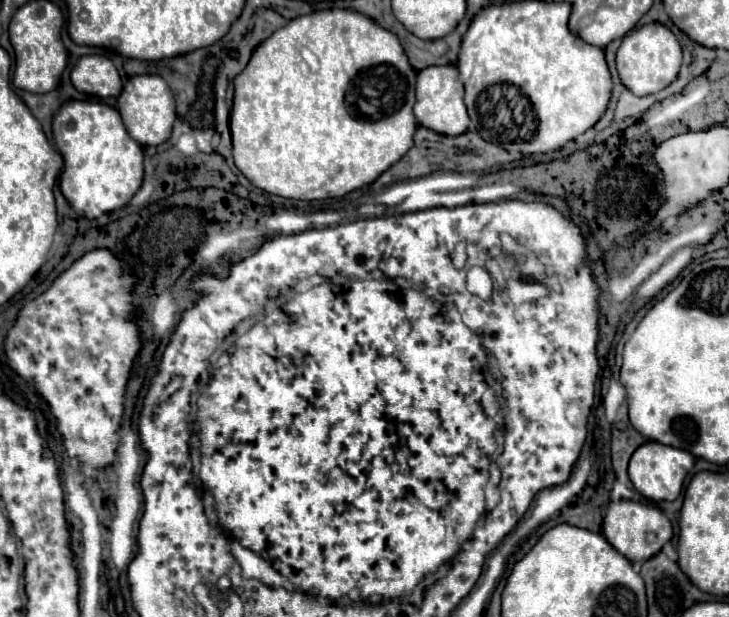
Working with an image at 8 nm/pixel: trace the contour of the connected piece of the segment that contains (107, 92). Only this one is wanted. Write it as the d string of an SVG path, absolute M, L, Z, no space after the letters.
M84 55L72 69L72 83L80 93L94 97L118 97L122 91L114 63L104 55Z

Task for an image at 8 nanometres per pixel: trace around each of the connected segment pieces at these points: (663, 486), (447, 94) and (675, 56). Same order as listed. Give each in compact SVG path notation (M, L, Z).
M648 441L636 449L628 464L628 475L634 483L636 491L642 493L650 501L674 501L682 493L684 479L694 465L694 455L676 447L660 445L656 441Z
M454 65L426 67L418 73L414 115L420 125L424 125L440 135L462 135L468 131L468 125L470 125L470 117L466 113L466 105L464 105L462 97L464 97L464 87L462 87L458 69Z
M662 23L642 25L630 31L622 39L622 45L616 53L616 67L618 67L620 81L638 97L644 97L668 87L676 79L680 63L682 63L682 47L674 37L674 33L666 29Z

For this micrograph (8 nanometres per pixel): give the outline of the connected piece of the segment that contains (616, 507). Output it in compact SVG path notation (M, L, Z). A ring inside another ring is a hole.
M622 499L622 501L614 501L614 503L608 505L606 515L604 515L602 533L608 539L608 543L618 553L622 553L626 559L646 561L650 557L654 557L664 547L664 543L670 541L672 525L658 507L654 507L654 505L646 503L646 501Z

